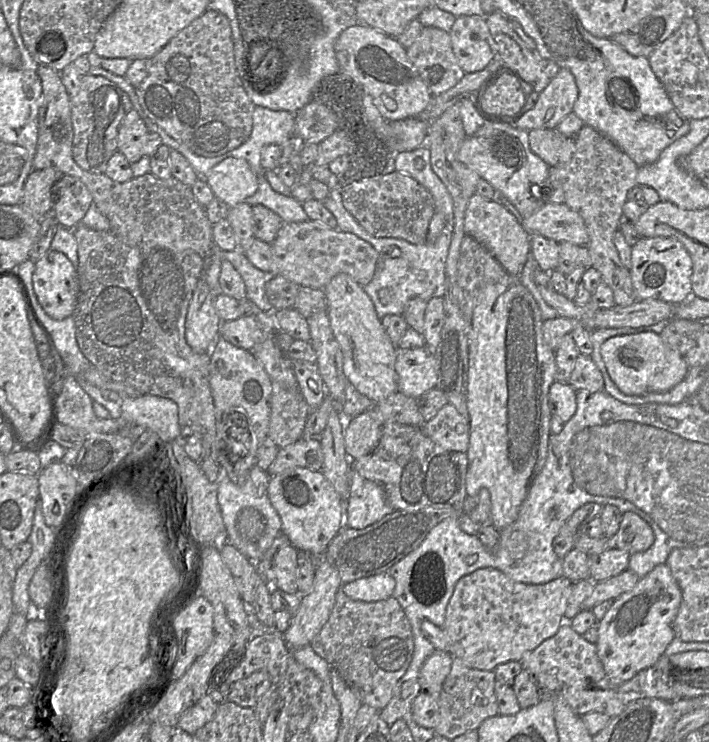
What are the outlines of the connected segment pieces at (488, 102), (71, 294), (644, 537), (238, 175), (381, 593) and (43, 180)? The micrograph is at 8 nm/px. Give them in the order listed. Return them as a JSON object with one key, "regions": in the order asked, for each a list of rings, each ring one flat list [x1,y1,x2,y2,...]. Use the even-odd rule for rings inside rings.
{"regions":[[[498,69,477,91,479,112,488,122,514,124,522,115,525,99,517,74,511,69]],[[49,250,35,263,33,287,45,313,63,320,74,313,79,294,77,270,61,252]],[[625,512,616,535,610,540,611,547,624,550,630,555,648,550,655,536,651,526,638,514]],[[226,158,205,176,215,197,230,208,244,202,258,189,257,176,244,159]],[[385,572,343,584,342,590,352,600,375,602,392,597,395,586,395,579]],[[54,168,33,170,24,184,20,205,35,218,41,218,53,209,51,189,62,176,63,174]]]}

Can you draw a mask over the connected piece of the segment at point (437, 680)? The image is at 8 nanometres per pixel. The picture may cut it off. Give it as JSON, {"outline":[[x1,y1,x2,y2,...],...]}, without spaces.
{"outline":[[435,649,420,670,421,691,440,694,445,679,450,673,452,662,453,656,450,653]]}

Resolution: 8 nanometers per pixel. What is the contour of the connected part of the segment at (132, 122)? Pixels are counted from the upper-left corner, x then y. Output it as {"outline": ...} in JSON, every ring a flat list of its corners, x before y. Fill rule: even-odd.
{"outline":[[136,110,126,113,118,129,117,148,131,164,145,156,148,133,144,120]]}

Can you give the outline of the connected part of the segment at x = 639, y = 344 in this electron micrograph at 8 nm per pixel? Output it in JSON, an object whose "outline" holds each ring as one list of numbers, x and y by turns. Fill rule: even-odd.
{"outline":[[653,331,611,337,602,344,601,355,611,380,630,396,668,391,680,383,689,370,681,354]]}

